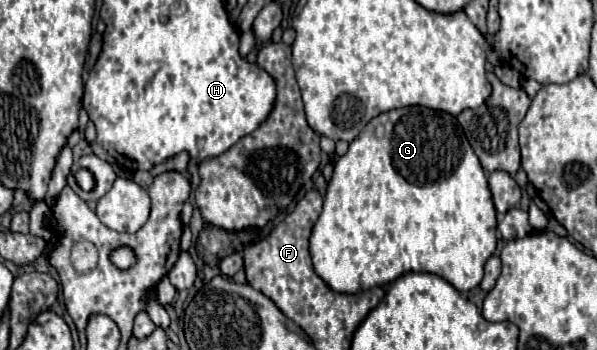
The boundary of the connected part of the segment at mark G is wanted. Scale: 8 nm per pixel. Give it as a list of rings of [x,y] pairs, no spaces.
[[[413,105],[413,107],[391,109],[387,113],[373,117],[365,125],[365,129],[349,143],[349,151],[343,157],[339,157],[339,161],[335,163],[333,177],[331,177],[327,193],[325,193],[323,211],[321,211],[317,223],[313,225],[309,249],[311,249],[311,259],[313,259],[313,267],[315,267],[317,275],[331,289],[335,289],[339,293],[361,293],[361,291],[367,291],[377,285],[389,285],[391,281],[395,281],[397,277],[401,277],[403,273],[409,273],[409,271],[425,271],[425,273],[445,277],[445,281],[449,281],[455,289],[459,289],[461,293],[467,293],[469,289],[477,287],[483,279],[483,265],[493,255],[495,245],[497,245],[495,229],[497,229],[497,219],[495,219],[495,205],[491,201],[491,191],[487,185],[487,173],[481,167],[479,157],[471,149],[461,125],[457,123],[457,119],[451,113]]]

